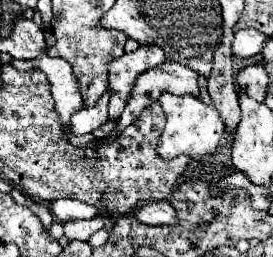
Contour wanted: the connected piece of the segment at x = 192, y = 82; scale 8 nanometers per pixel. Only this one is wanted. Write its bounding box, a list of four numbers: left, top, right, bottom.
[108,61,198,139]

